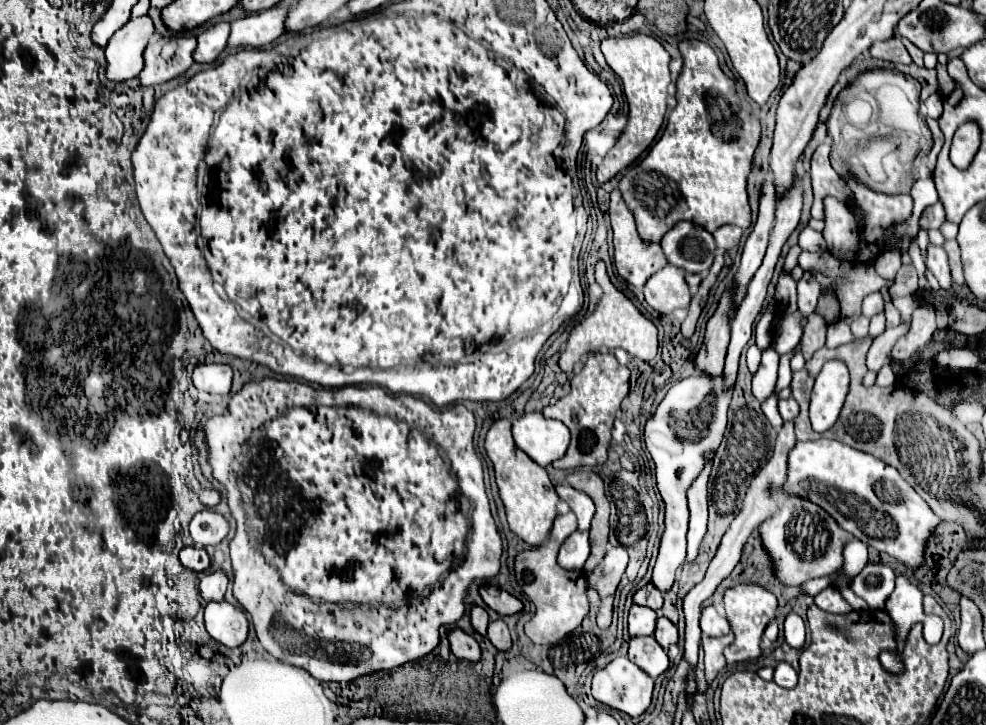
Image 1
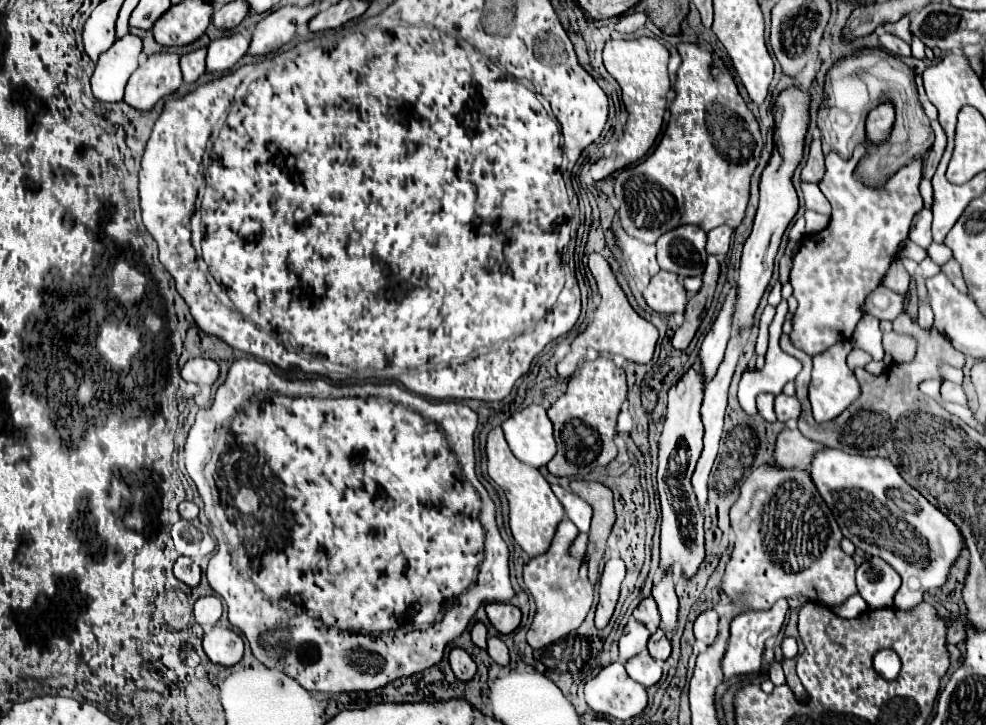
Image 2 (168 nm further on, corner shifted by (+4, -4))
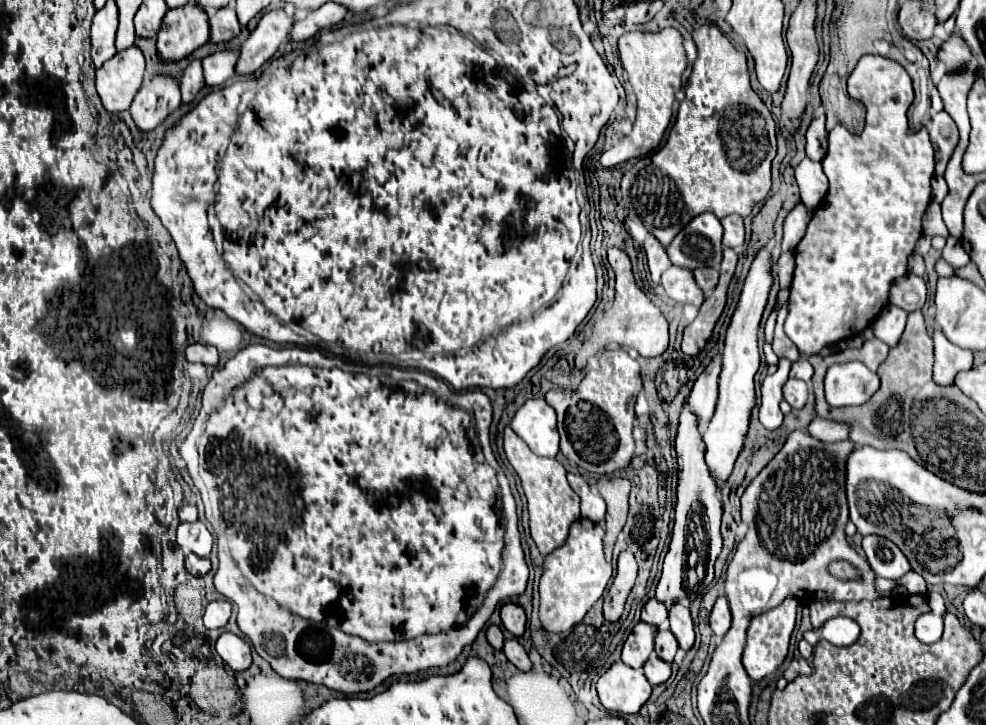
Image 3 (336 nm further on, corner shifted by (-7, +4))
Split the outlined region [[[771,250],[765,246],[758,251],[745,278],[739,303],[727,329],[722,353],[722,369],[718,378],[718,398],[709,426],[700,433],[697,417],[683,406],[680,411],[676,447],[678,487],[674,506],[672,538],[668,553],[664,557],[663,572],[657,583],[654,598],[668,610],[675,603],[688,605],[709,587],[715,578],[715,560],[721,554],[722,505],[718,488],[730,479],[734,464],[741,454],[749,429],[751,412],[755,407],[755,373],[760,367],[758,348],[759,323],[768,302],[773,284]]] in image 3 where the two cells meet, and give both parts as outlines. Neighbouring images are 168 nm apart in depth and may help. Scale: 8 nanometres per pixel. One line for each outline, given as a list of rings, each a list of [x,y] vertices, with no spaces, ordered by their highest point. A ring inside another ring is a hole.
[[[769,247],[761,248],[754,257],[749,274],[745,278],[739,303],[726,332],[725,348],[722,349],[722,369],[718,378],[718,398],[716,406],[714,406],[713,418],[709,422],[709,426],[701,433],[705,449],[705,464],[707,464],[717,488],[725,486],[726,481],[732,475],[734,464],[744,446],[751,412],[756,405],[753,377],[760,368],[757,343],[759,323],[773,284],[771,256]]]
[[[683,406],[680,411],[676,447],[676,467],[678,469],[678,487],[676,487],[676,504],[674,506],[672,538],[668,553],[664,557],[663,572],[657,583],[654,598],[663,603],[668,610],[675,603],[688,605],[709,587],[715,578],[715,560],[721,554],[722,505],[718,488],[711,478],[705,464],[705,449],[702,434],[697,426],[697,417]]]

